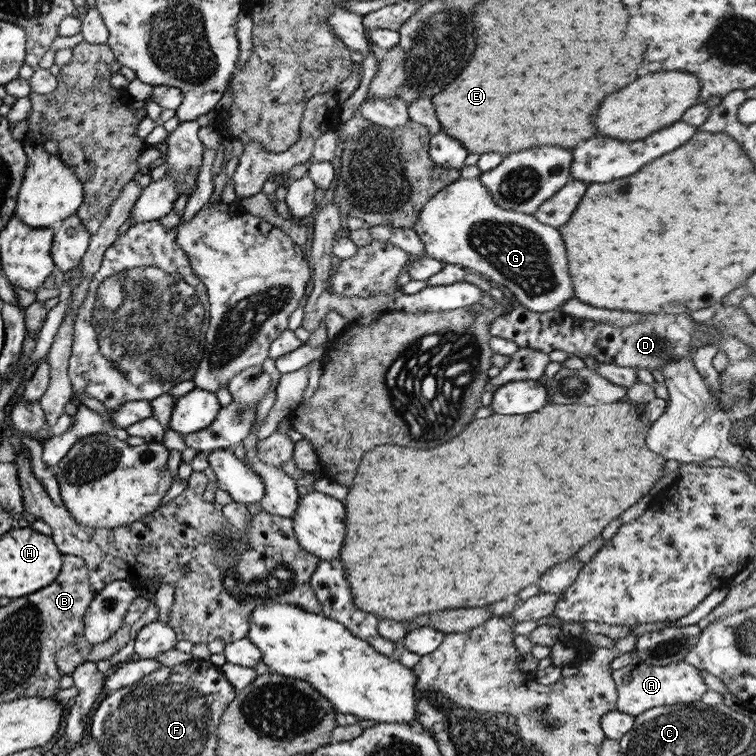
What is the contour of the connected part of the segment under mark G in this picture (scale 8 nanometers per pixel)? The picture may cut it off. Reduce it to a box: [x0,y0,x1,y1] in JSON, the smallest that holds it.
[412,177,575,312]

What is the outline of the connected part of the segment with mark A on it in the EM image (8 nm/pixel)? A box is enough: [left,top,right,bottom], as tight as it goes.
[611,660,708,717]

